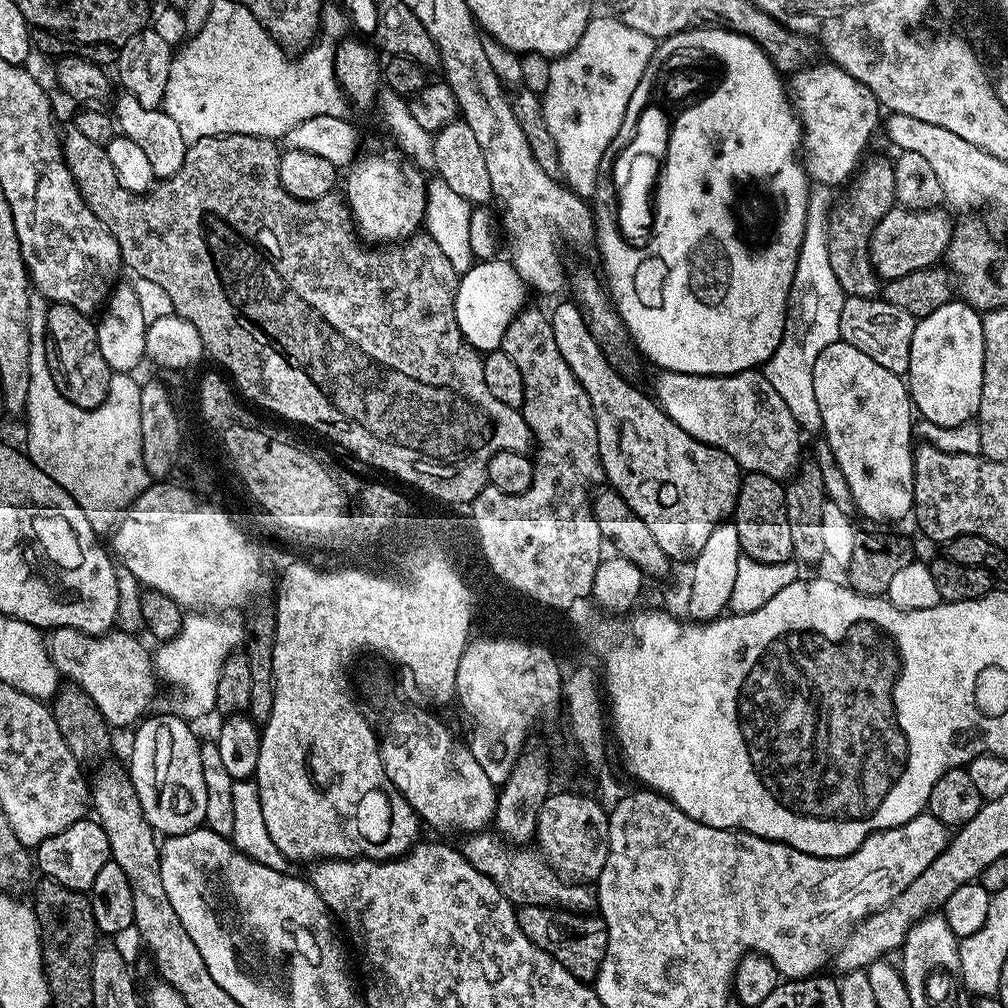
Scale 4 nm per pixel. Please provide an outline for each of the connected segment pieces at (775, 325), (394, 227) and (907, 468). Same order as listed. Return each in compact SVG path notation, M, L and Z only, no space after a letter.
M729 28L715 29L705 37L705 44L713 50L726 52L725 61L729 63L729 73L732 79L728 80L725 88L721 89L708 104L704 104L704 112L708 112L708 168L704 168L704 128L696 124L672 124L676 127L676 136L672 136L672 156L668 156L668 172L662 172L660 184L660 225L652 228L649 239L639 248L636 244L627 244L625 237L616 230L612 215L612 192L605 187L599 193L600 209L595 209L596 236L600 240L600 260L608 271L606 287L616 305L616 312L626 326L631 343L637 353L645 361L657 364L657 369L666 372L681 372L695 376L729 376L739 372L750 372L759 369L778 350L784 337L784 323L788 317L788 295L794 282L798 254L804 237L804 227L808 221L808 193L810 191L810 177L798 153L802 148L802 129L800 118L795 108L786 84L782 81L781 73L772 65L772 59L748 36L732 32Z
M376 152L365 160L357 159L347 169L348 177L345 180L343 177L342 180L345 192L343 195L357 233L376 246L391 246L403 242L421 231L424 222L428 180L420 173L423 172L421 165L403 155L395 155L383 156Z
M839 339L826 346L814 362L814 394L818 397L823 439L834 450L838 467L850 485L855 511L868 520L900 520L907 512L909 515L914 498L914 409L905 377L878 366L858 346Z

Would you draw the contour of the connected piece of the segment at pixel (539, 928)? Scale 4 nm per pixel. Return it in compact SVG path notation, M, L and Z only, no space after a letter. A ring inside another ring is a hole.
M521 904L516 908L516 917L518 924L522 926L522 932L526 934L526 938L530 938L530 942L534 942L534 946L546 950L546 954L562 962L562 966L566 966L566 970L570 970L574 978L585 982L595 981L608 941L608 931L599 915Z

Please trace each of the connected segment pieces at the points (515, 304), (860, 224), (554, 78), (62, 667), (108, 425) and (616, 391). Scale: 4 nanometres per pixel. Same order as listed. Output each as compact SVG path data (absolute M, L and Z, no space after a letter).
M497 258L473 263L471 270L460 276L460 284L456 288L456 317L460 333L464 335L468 345L481 354L497 351L504 343L504 335L510 322L514 322L514 318L526 307L524 292L526 293L524 279L507 259Z
M884 156L867 160L859 165L854 179L847 185L849 188L844 201L841 204L839 201L828 217L828 245L830 266L834 270L834 278L838 278L838 286L842 286L845 297L874 300L881 295L882 281L870 262L870 238L878 222L886 218L890 209L897 207L894 186L896 166L891 159L887 160Z
M596 14L588 21L582 38L578 38L578 46L551 61L550 82L542 93L544 117L554 138L554 146L558 146L558 162L562 162L563 183L576 195L585 198L597 195L598 166L604 162L606 150L612 147L614 136L620 131L626 106L630 106L630 98L634 96L634 86L638 86L656 45L657 41L638 30L630 30L630 26L626 26L626 22L622 22L615 15Z
M53 628L46 640L61 677L90 694L94 706L102 710L102 718L116 730L135 725L149 711L147 708L156 696L158 676L152 673L152 656L136 639L133 633L119 630L91 636L73 628Z
M32 298L28 302L30 394L26 409L26 455L42 474L58 482L58 486L82 506L92 529L97 534L104 534L113 527L118 514L134 503L150 483L142 454L141 381L135 380L137 377L132 374L114 374L110 378L108 396L98 410L81 410L73 406L48 363L46 318L49 307L49 301L43 298Z
M574 302L567 303L558 305L550 312L554 342L562 358L566 358L566 366L574 370L574 378L578 378L582 390L586 390L590 398L598 430L600 464L604 467L607 483L618 494L622 494L630 510L634 510L634 514L646 522L646 527L654 533L658 546L666 550L669 560L692 562L714 528L735 513L742 479L741 469L737 467L734 458L730 458L730 454L698 442L698 438L686 434L686 430L675 424L649 393L647 396L644 392L638 392L629 379L622 378L614 366L610 366L598 342L594 342L594 334L590 334L590 326L586 326L586 318L581 314L580 307Z

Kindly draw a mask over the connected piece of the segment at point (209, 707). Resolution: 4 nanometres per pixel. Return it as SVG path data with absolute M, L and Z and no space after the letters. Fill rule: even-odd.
M220 614L185 615L178 634L170 641L172 648L172 668L162 672L162 680L180 691L179 715L189 722L196 722L199 716L216 712L218 694L218 674L230 653L237 651L245 643L246 632L232 620L224 620Z

